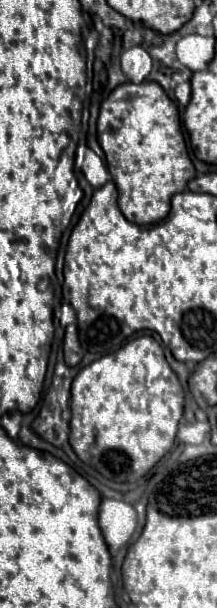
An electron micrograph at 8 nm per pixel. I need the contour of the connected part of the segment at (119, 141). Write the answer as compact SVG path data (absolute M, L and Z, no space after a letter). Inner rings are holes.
M143 81L139 85L123 83L101 103L97 137L119 191L119 209L123 215L137 225L163 221L171 211L171 197L183 193L195 177L177 105L155 81Z

